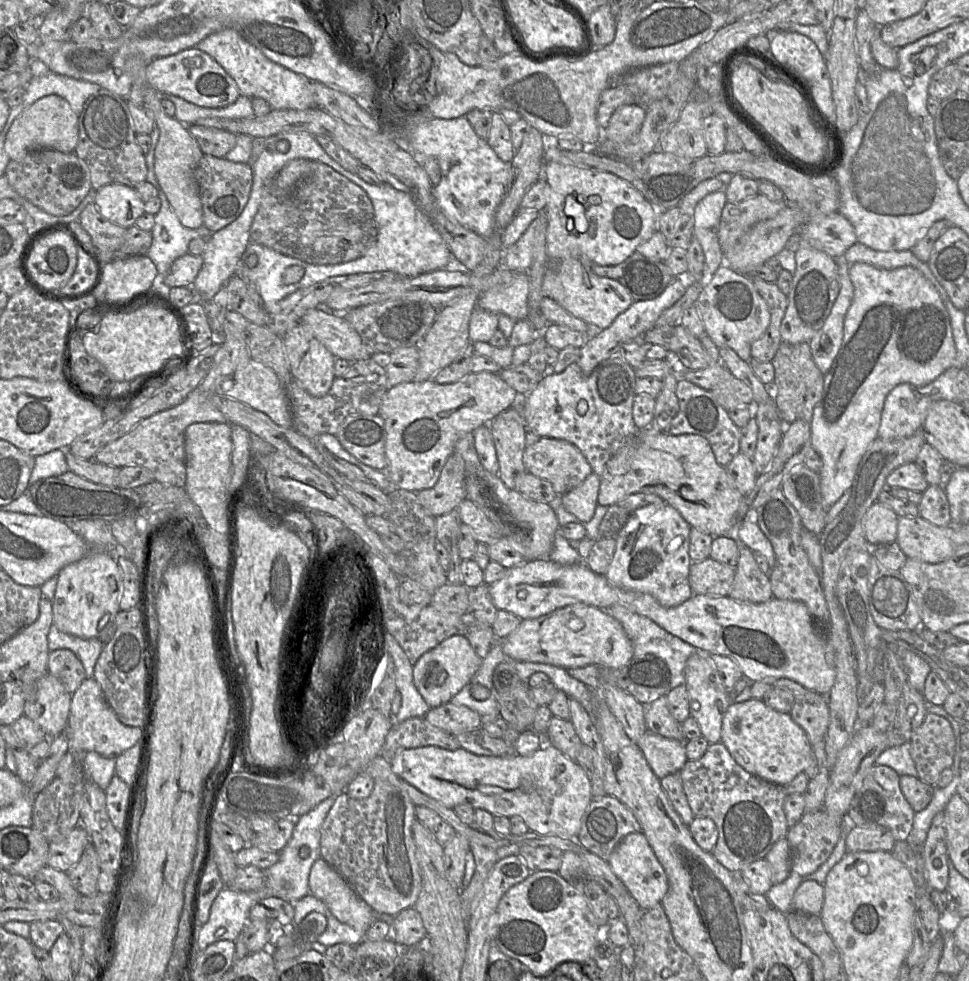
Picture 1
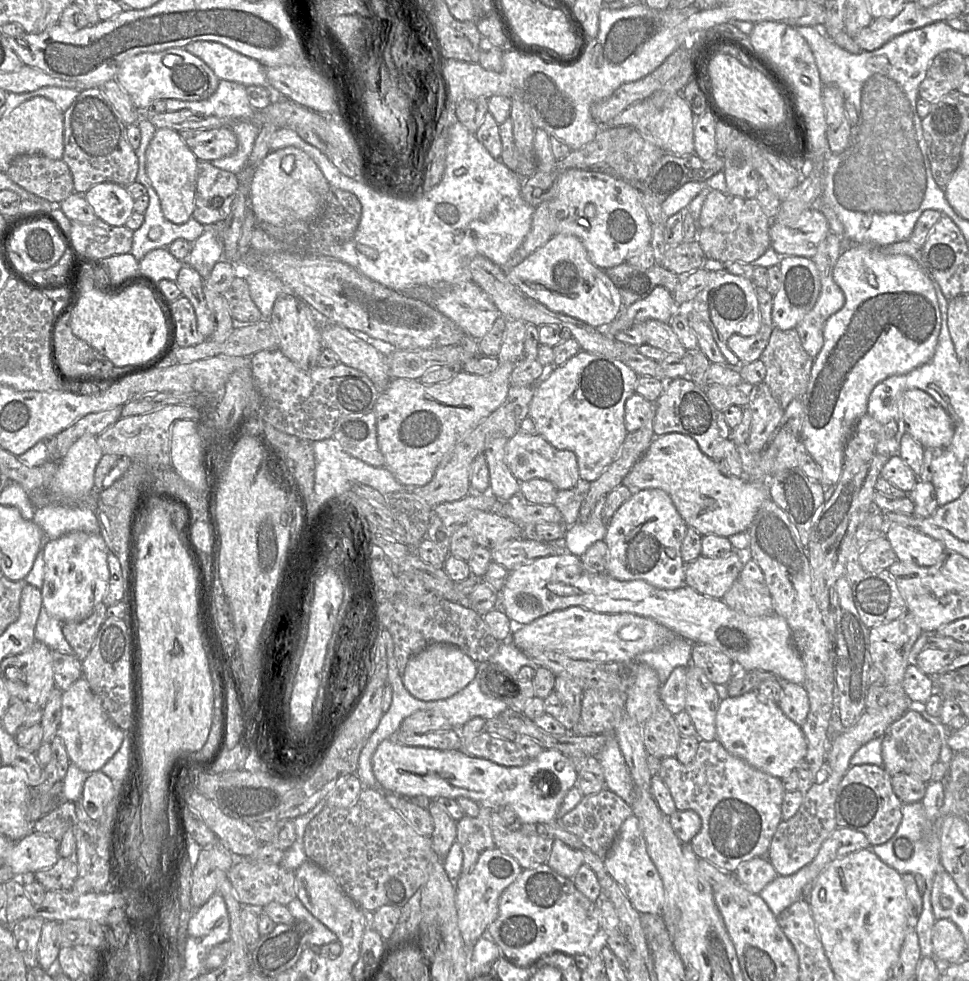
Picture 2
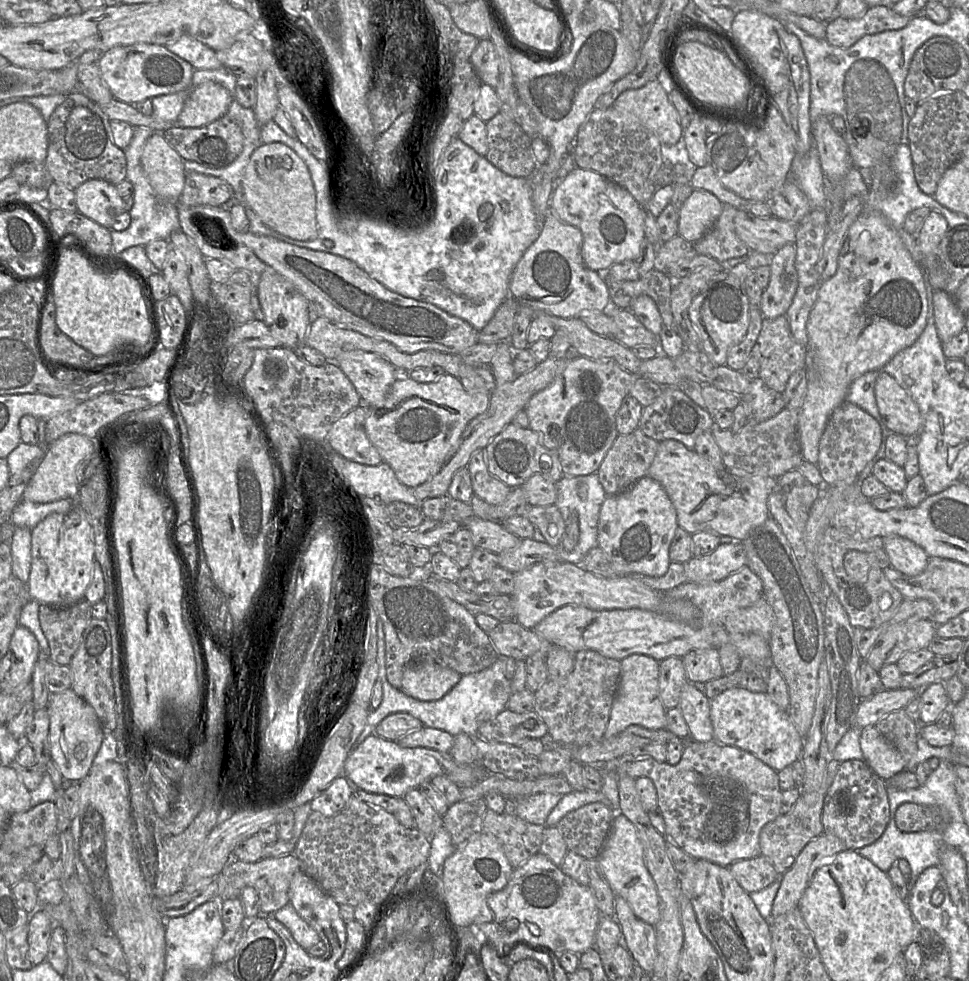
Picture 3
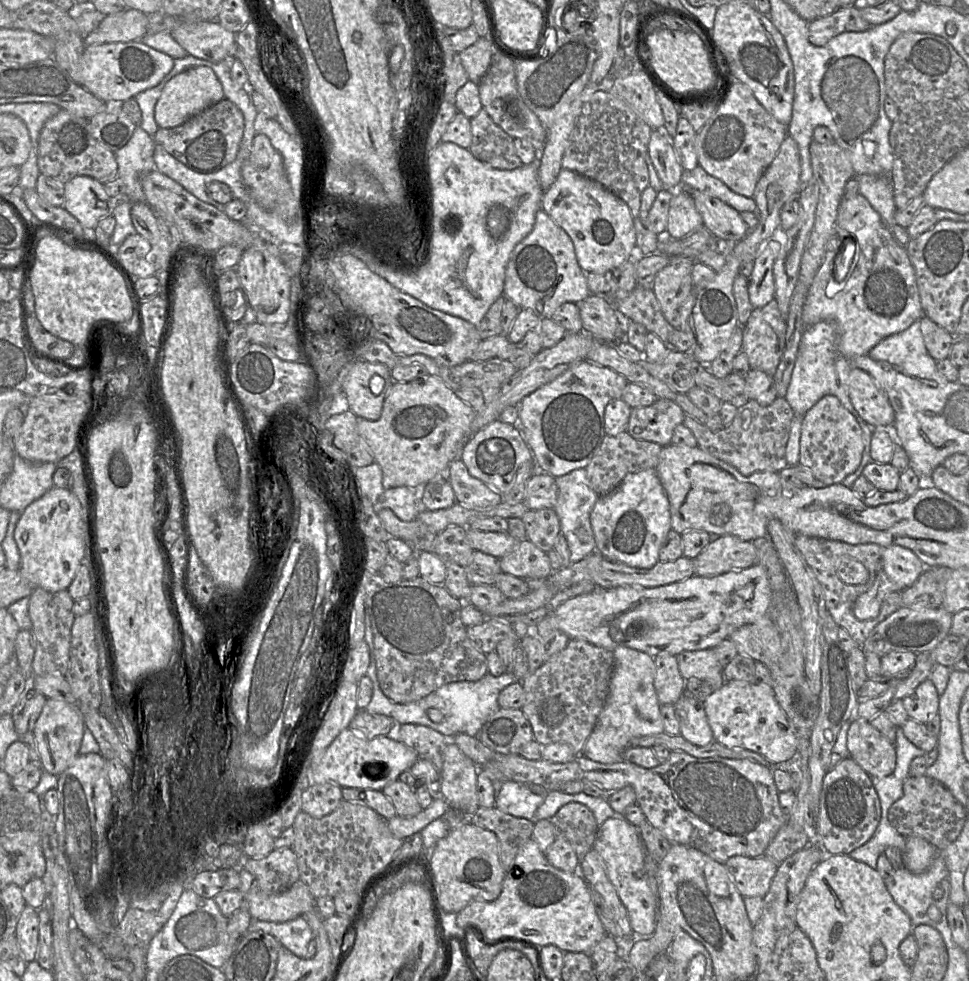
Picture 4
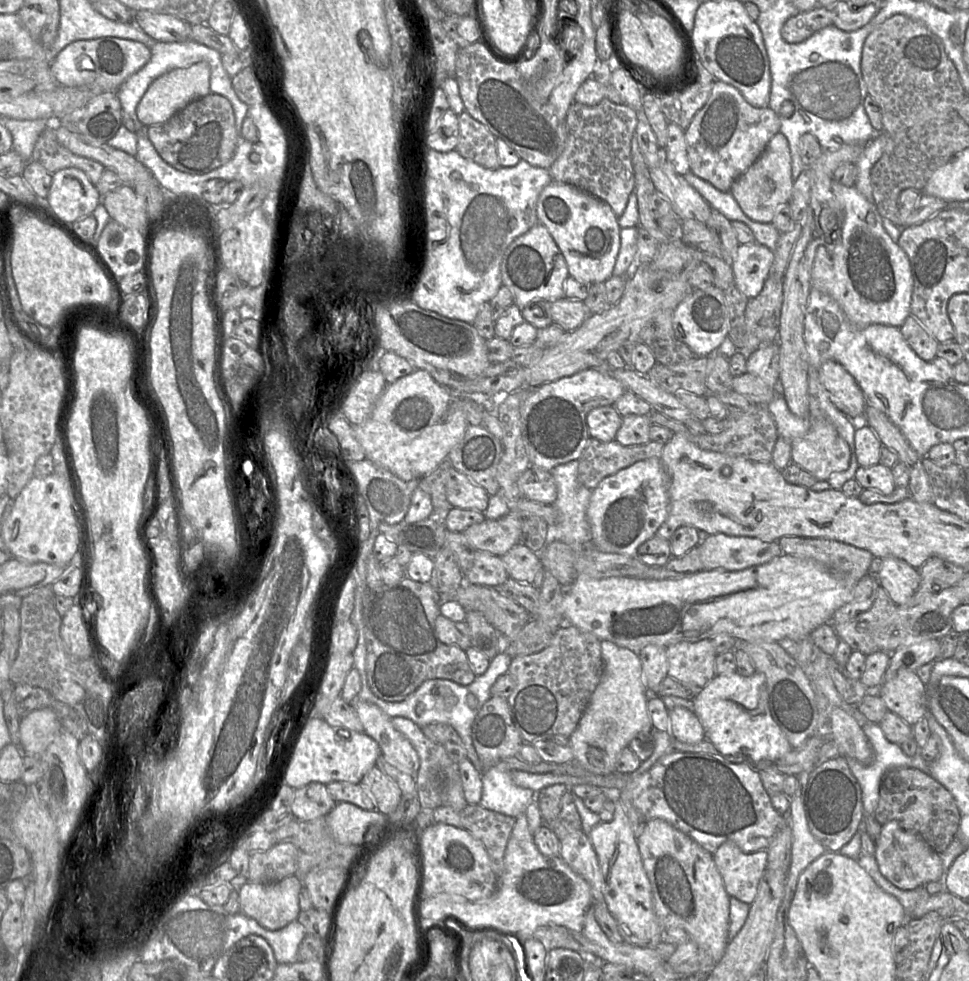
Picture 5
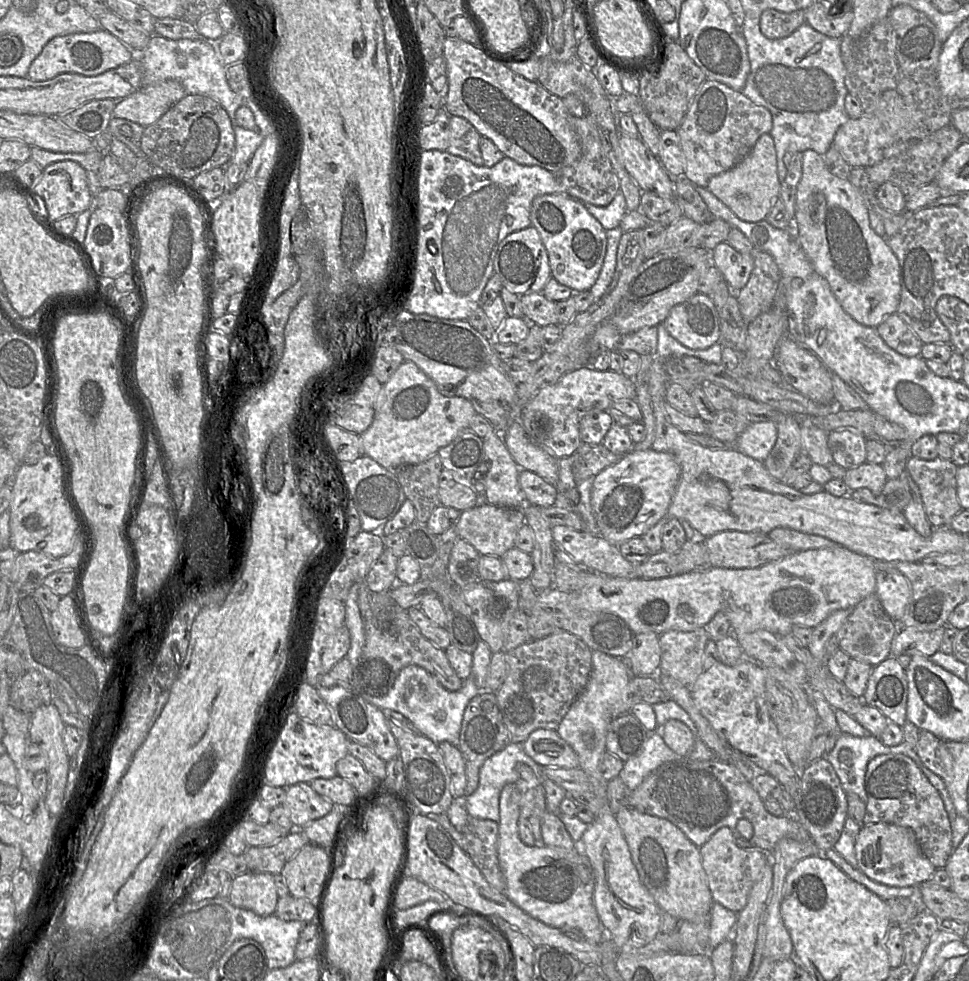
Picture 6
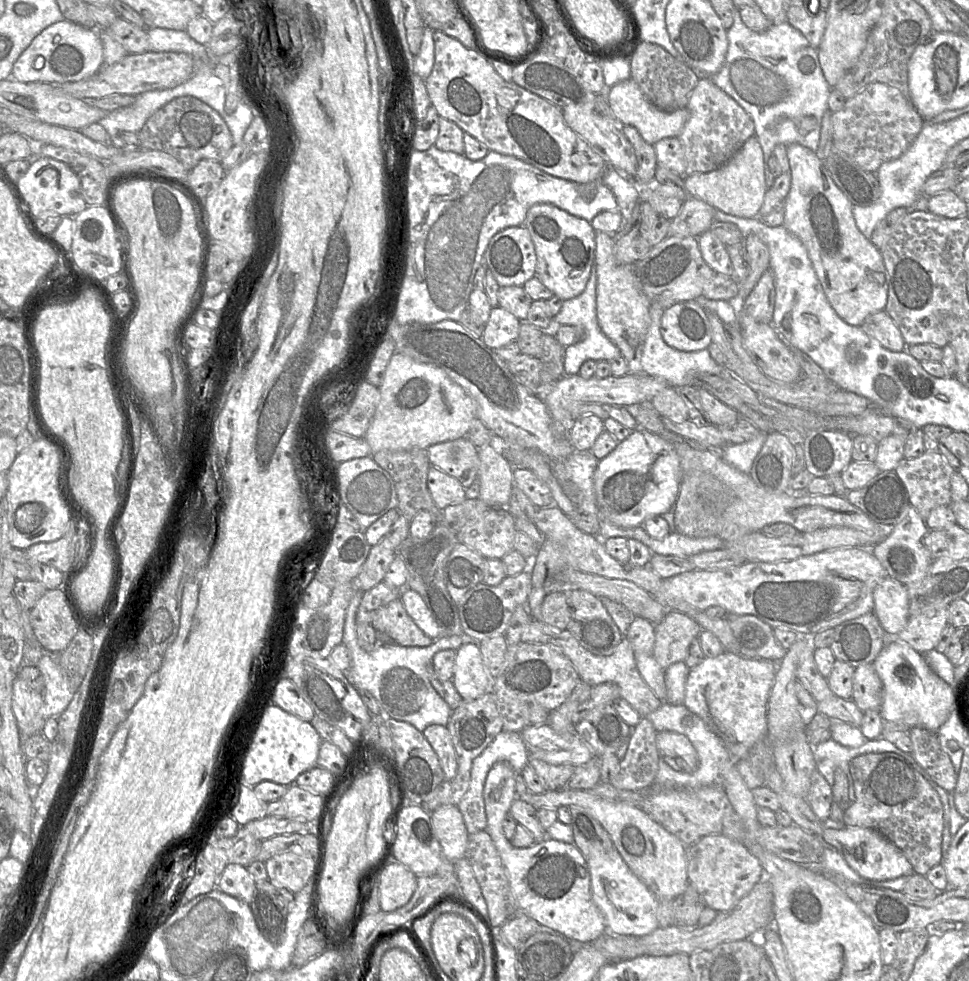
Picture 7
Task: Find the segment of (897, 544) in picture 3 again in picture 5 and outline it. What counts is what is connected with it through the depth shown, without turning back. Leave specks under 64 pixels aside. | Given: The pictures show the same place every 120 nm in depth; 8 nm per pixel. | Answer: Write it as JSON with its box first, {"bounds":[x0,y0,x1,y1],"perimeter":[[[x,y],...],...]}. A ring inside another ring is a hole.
{"bounds":[876,557,920,607],"perimeter":[[[895,557],[883,559],[882,567],[876,577],[880,587],[898,607],[906,605],[920,586],[919,570]]]}

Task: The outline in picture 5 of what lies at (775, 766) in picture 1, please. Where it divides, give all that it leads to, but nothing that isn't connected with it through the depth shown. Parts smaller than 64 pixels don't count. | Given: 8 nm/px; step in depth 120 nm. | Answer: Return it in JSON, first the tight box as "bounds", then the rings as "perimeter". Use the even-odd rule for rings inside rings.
{"bounds":[693,674,791,760],"perimeter":[[[764,674],[716,675],[693,699],[694,712],[701,721],[705,737],[725,755],[754,760],[778,760],[791,751],[791,745],[773,719]]]}

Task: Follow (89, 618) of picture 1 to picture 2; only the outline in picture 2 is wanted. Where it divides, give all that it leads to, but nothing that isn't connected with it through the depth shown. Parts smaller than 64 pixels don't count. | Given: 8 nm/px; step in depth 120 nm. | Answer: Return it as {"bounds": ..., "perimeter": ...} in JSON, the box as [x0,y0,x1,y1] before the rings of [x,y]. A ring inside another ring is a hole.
{"bounds":[40,531,110,622],"perimeter":[[[73,531],[55,539],[47,539],[42,547],[42,555],[44,580],[40,591],[43,608],[61,622],[79,622],[89,617],[94,608],[103,602],[110,580],[109,549],[101,534]]]}

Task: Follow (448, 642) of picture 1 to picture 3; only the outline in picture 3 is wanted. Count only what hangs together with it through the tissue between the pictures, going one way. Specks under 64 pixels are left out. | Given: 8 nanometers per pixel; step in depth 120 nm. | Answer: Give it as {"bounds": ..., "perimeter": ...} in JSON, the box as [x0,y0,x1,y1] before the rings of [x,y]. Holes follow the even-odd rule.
{"bounds":[401,661,461,701],"perimeter":[[[419,661],[405,667],[401,690],[420,701],[435,701],[444,697],[461,678],[458,672],[433,661]]]}

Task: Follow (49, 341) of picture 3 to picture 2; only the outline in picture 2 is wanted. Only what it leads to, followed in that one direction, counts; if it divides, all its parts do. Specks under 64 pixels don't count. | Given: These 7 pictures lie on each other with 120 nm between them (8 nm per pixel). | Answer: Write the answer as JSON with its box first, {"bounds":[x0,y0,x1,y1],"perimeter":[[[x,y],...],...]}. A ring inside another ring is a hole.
{"bounds":[53,308,134,382],"perimeter":[[[72,308],[66,309],[55,319],[53,337],[56,356],[62,370],[78,382],[108,382],[129,375],[134,370],[123,371],[129,366],[115,366],[109,359],[75,336],[70,328],[69,320]]]}

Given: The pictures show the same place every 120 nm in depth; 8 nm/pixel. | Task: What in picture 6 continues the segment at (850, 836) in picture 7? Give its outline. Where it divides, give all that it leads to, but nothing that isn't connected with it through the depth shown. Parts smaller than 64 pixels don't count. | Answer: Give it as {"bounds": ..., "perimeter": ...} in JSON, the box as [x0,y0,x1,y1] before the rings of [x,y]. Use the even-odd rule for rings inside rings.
{"bounds":[855,822,937,887],"perimeter":[[[886,822],[864,824],[855,838],[857,868],[883,885],[918,887],[927,882],[937,869],[922,853],[911,828]]]}

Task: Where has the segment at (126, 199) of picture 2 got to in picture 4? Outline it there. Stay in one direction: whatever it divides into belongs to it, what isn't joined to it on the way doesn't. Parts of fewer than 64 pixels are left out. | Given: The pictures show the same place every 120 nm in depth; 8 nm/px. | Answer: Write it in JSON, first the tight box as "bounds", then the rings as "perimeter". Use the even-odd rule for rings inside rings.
{"bounds":[63,176,110,229],"perimeter":[[[76,176],[64,184],[63,208],[86,229],[110,215],[110,197],[103,183],[89,176]]]}

